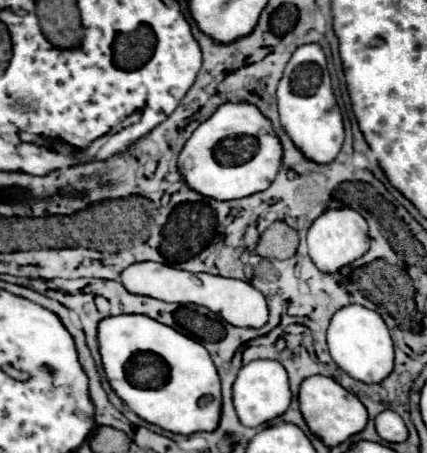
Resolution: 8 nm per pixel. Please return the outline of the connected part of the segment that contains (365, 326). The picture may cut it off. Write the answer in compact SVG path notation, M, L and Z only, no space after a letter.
M350 304L338 310L328 326L328 348L332 360L352 378L372 384L382 382L394 366L394 348L386 322L382 316L360 304Z

